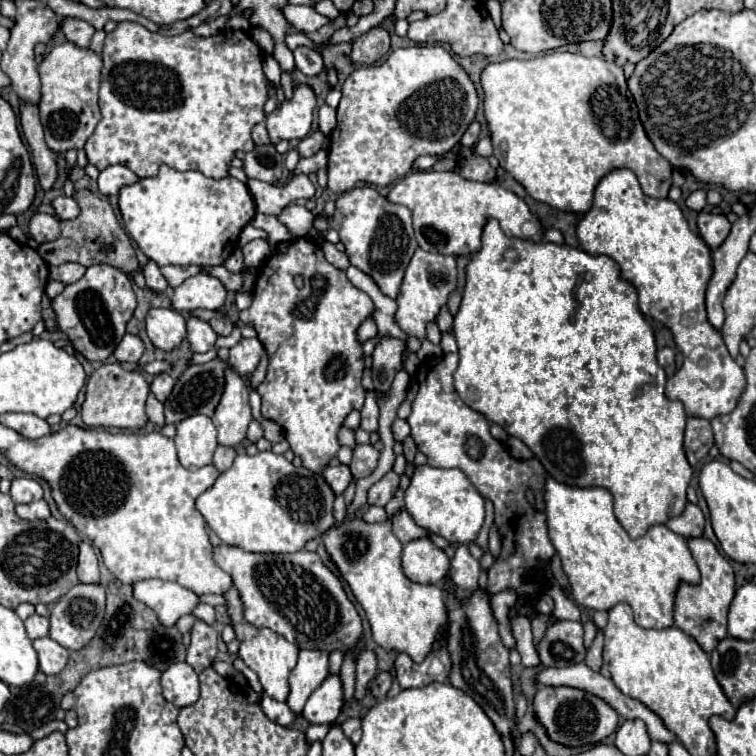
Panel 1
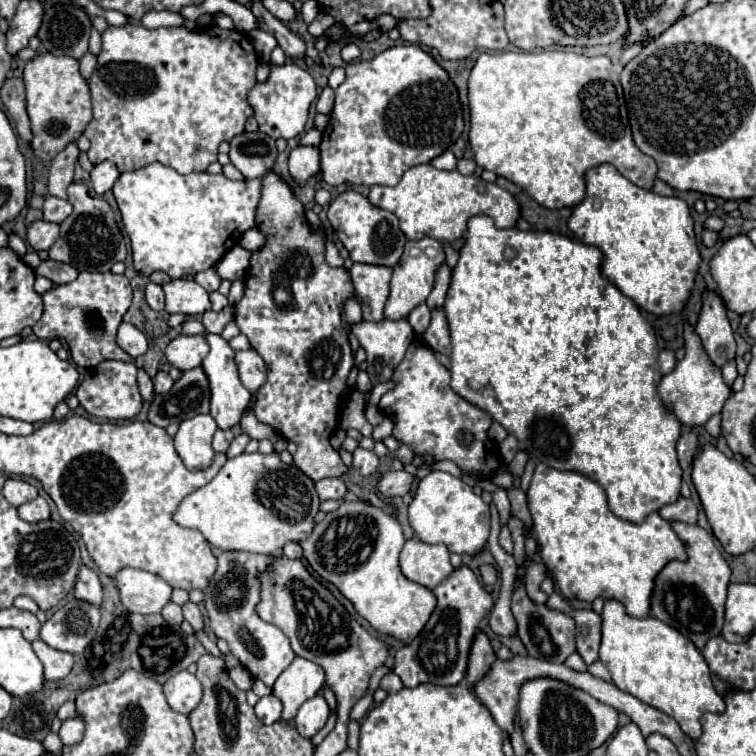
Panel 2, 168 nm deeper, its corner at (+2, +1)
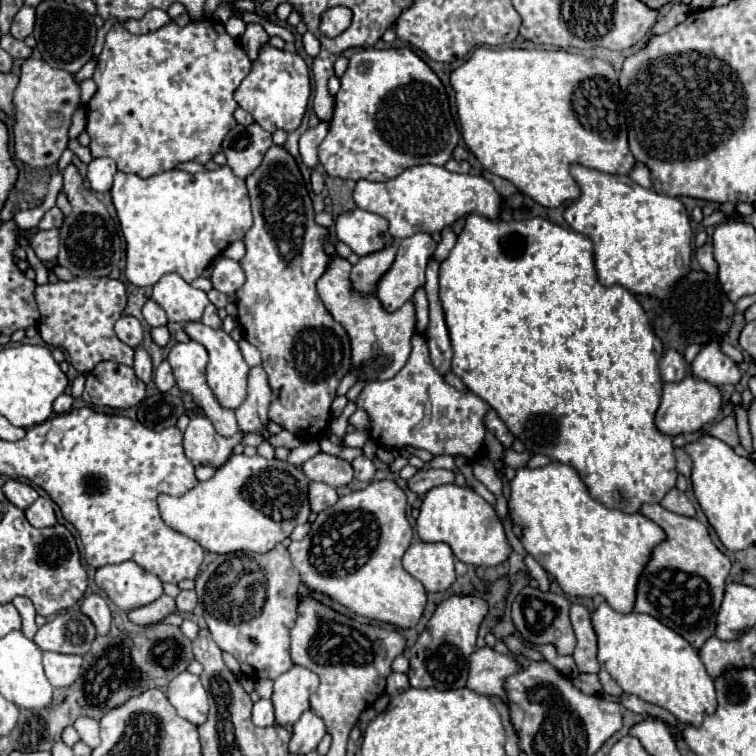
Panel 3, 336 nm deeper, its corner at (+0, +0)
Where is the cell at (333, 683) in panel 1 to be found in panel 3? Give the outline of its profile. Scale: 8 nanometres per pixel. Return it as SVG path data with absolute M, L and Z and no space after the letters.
M310 709L306 711L292 727L292 741L290 741L290 751L292 753L310 753L312 749L318 747L326 733L324 721Z

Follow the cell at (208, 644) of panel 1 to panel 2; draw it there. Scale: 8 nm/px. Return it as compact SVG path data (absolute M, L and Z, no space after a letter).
M186 602L182 606L182 612L184 612L184 620L188 620L192 624L194 630L202 630L204 624L202 624L202 614L198 610L198 606L194 602Z

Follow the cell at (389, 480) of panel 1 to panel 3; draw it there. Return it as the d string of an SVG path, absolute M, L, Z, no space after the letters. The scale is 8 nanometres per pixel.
M420 469L414 477L408 479L408 489L412 489L416 495L424 495L432 487L442 485L442 483L452 483L452 481L454 481L454 473L452 471L446 471L446 469L424 471L424 469Z

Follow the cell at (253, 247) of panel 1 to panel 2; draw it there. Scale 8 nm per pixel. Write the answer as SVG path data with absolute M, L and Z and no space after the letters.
M234 246L228 254L224 254L224 258L216 264L216 272L220 276L220 280L238 280L238 278L244 278L244 274L248 272L248 258L250 258L250 252L240 248L240 246Z

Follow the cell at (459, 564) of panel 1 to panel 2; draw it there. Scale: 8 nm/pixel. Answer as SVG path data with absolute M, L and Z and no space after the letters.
M468 566L456 568L436 590L436 610L432 612L424 630L394 656L394 672L402 678L406 688L430 682L438 686L454 686L466 678L470 646L476 636L480 620L492 608L492 596L482 588L480 580Z

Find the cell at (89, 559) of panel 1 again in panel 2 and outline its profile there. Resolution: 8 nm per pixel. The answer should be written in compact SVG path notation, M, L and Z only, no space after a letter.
M86 566L80 568L80 574L78 574L78 580L74 586L74 596L78 600L84 600L84 602L94 604L94 606L102 604L102 586L100 586L96 572L92 572Z

